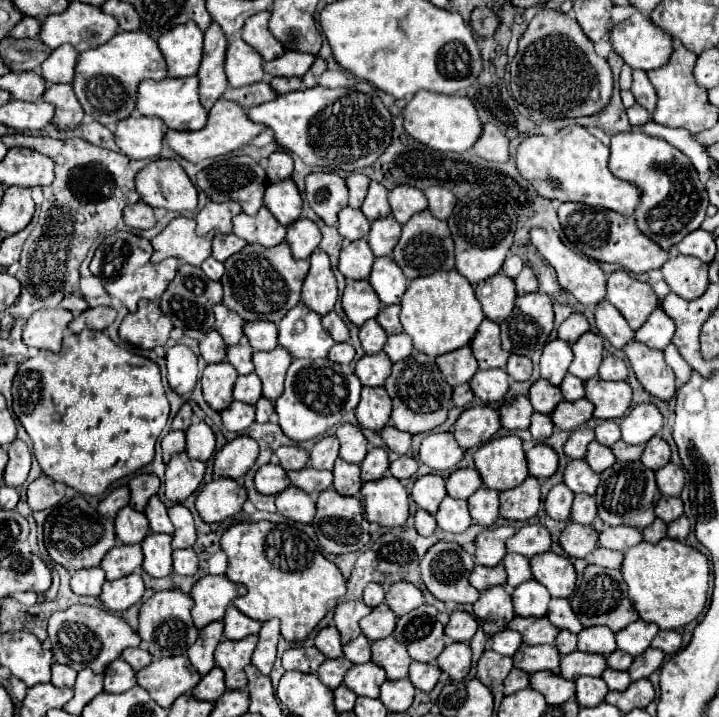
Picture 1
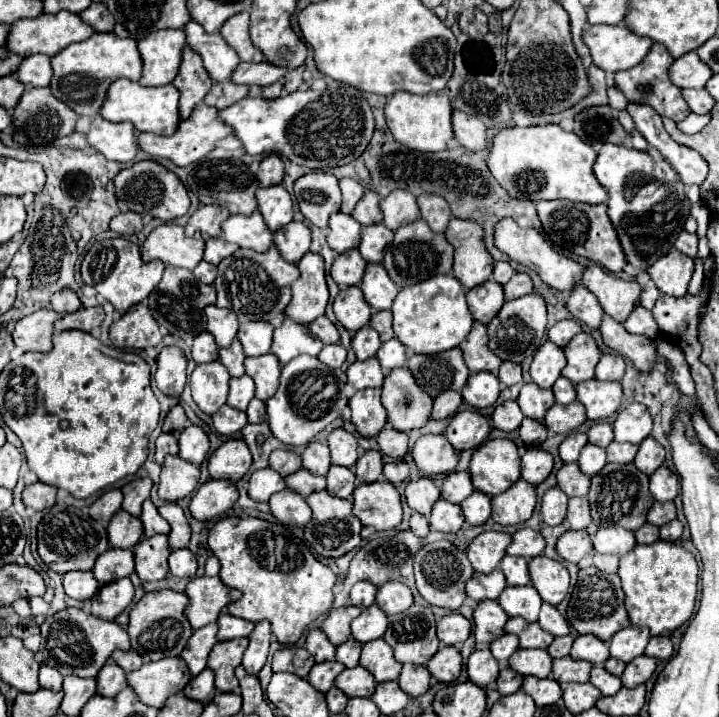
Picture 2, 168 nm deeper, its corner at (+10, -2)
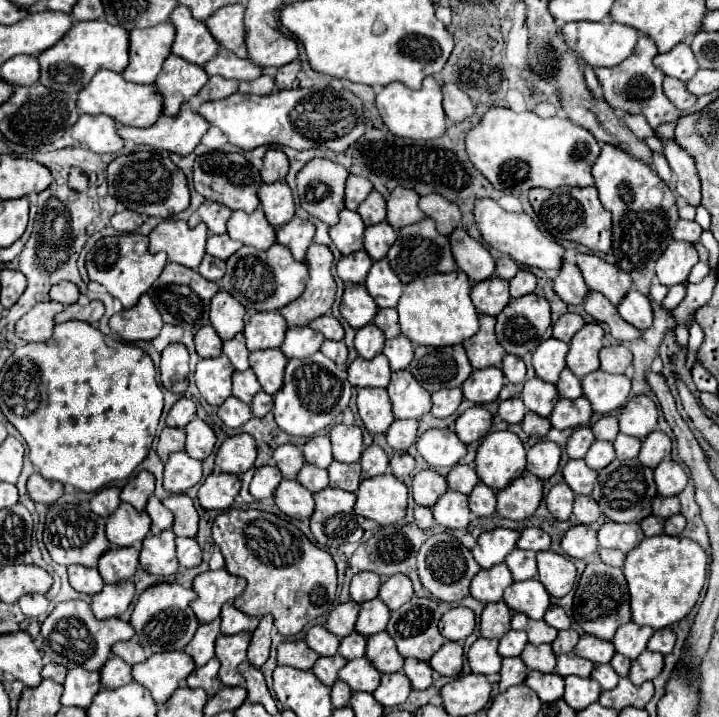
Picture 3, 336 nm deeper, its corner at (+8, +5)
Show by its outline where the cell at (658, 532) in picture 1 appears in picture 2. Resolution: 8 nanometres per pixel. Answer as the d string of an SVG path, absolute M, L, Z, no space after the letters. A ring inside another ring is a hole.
M650 523L642 525L634 535L636 535L636 543L654 543L654 541L660 539L658 527L654 527L654 525L650 525Z

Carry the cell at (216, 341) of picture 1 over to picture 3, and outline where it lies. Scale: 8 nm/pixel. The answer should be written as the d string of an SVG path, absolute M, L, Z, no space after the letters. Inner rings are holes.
M212 326L200 328L194 336L194 344L196 344L198 356L202 356L202 358L214 358L214 356L222 354L222 340Z

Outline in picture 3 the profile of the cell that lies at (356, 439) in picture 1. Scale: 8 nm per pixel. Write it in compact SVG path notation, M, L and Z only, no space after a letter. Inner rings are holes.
M334 424L330 430L330 440L332 440L334 460L338 462L358 462L360 460L364 444L362 444L362 432L358 426Z

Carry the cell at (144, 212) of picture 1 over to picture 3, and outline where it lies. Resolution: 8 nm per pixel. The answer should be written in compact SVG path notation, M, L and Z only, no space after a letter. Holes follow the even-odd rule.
M124 210L120 214L114 214L112 216L112 228L118 230L120 234L130 234L130 232L136 232L140 226L142 226L142 216L132 212L132 210Z

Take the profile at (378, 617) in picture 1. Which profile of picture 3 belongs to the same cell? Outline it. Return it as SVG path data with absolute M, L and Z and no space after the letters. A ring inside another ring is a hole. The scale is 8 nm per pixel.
M380 598L368 600L360 608L360 616L358 616L358 622L356 622L356 632L364 634L364 636L378 634L378 632L386 630L388 618L390 618L390 610L386 608L386 604Z

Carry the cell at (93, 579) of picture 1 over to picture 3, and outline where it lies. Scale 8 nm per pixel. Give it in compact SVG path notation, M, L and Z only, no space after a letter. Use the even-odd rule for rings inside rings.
M68 566L68 576L70 576L70 586L76 592L84 594L98 594L104 586L100 574L96 568L86 568L86 566Z

